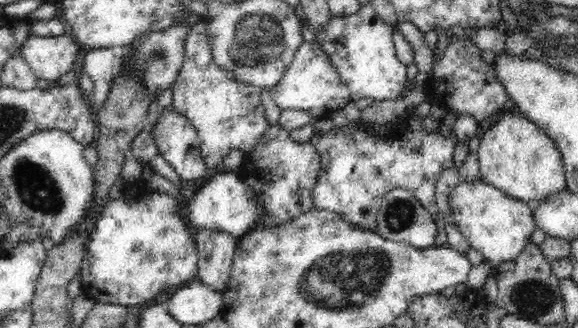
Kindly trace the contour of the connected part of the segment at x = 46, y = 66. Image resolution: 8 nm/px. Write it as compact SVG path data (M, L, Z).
M69 32L50 38L32 35L24 41L20 54L36 77L54 85L72 70L79 48L75 43Z

